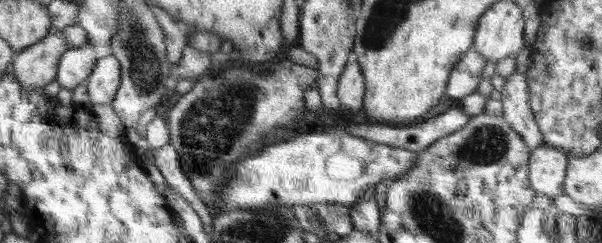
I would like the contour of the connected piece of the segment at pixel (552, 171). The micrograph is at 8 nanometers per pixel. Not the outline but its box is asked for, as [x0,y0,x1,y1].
[529,145,567,197]

